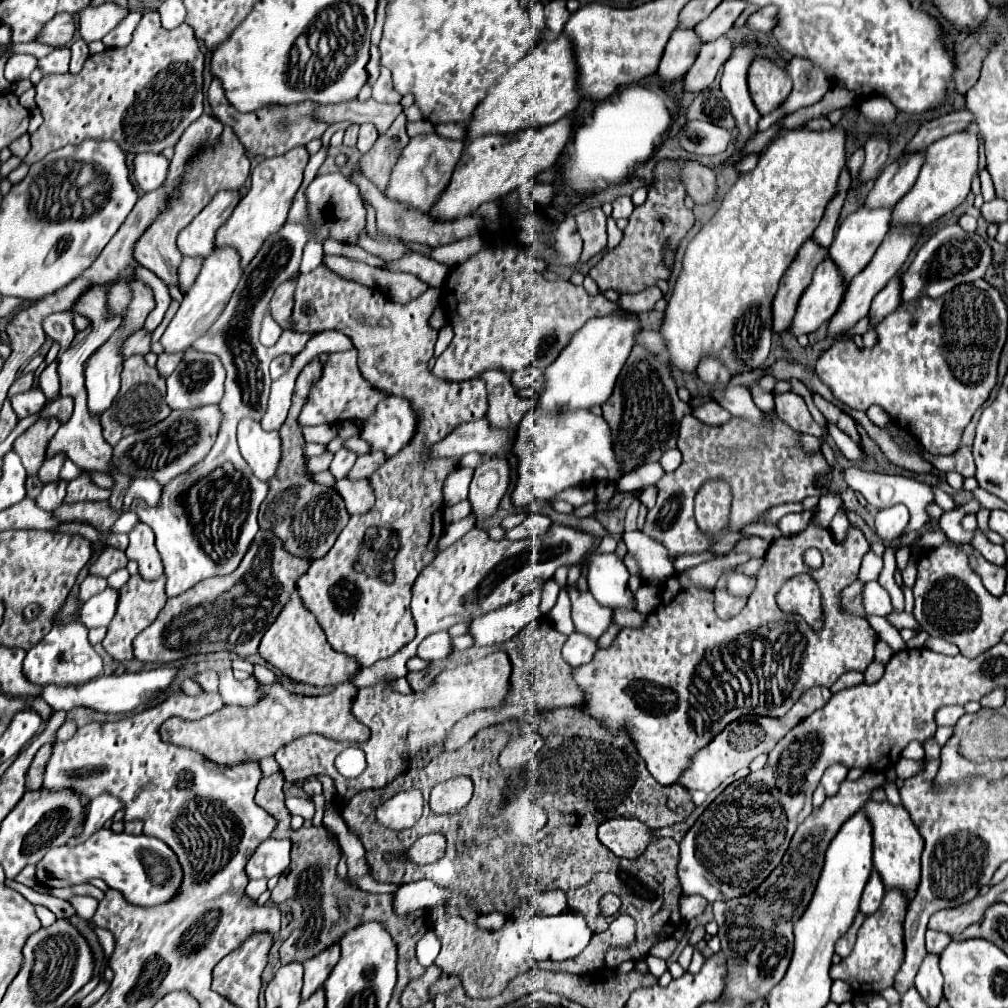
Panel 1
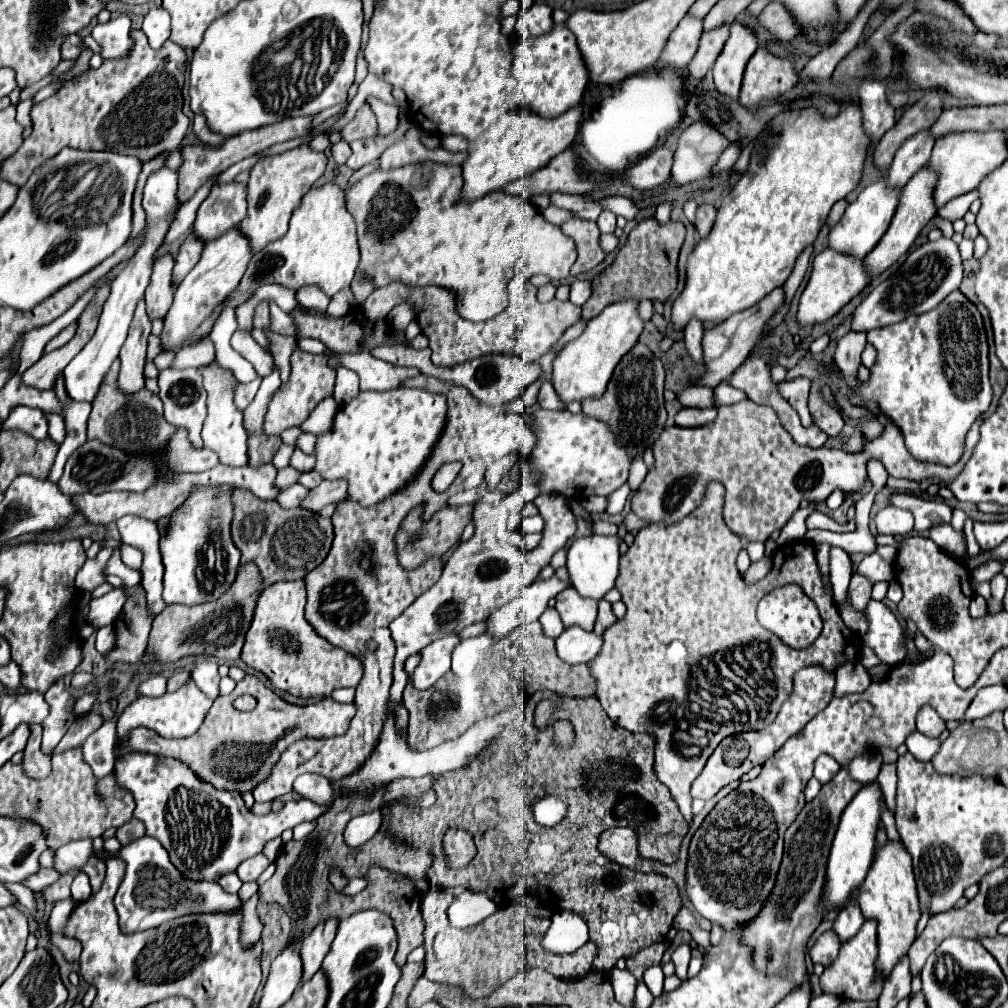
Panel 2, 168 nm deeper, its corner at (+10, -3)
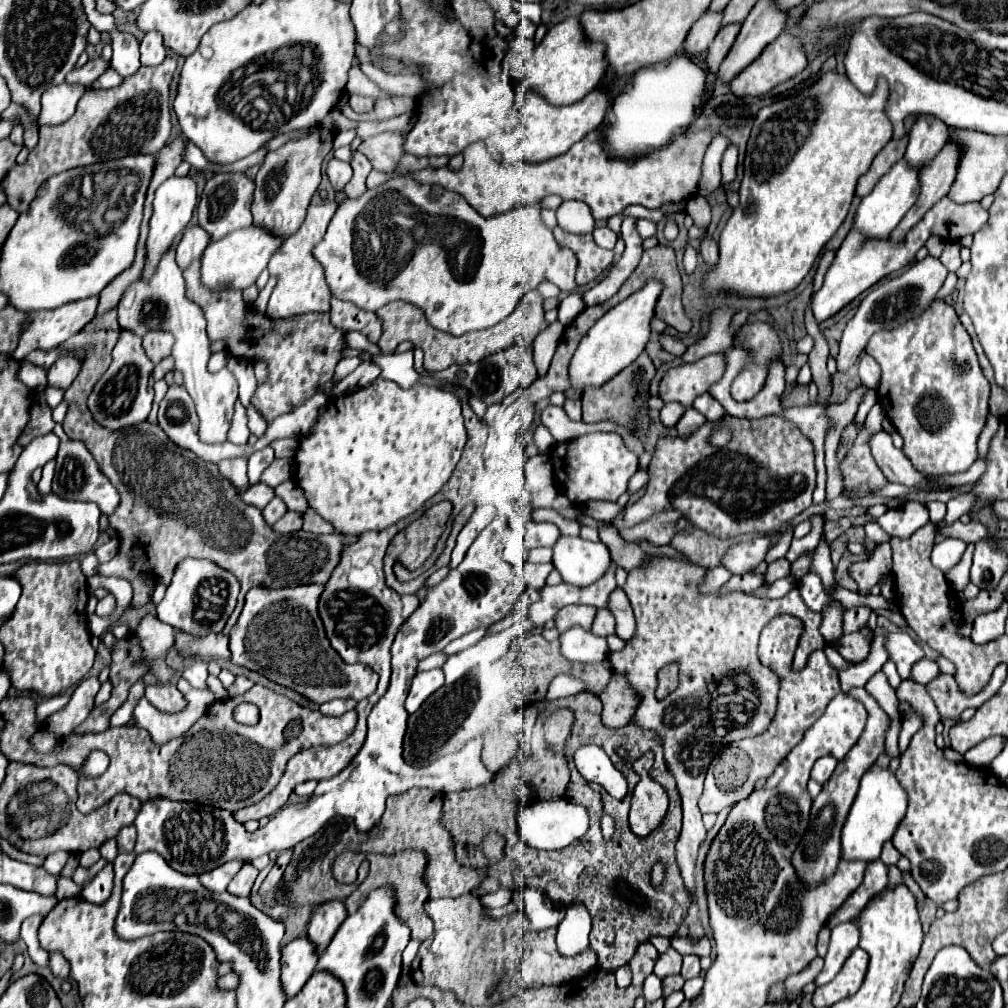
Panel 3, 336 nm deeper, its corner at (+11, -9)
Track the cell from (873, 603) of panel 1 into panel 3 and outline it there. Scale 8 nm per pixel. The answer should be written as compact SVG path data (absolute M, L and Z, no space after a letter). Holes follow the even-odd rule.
M894 632L886 636L886 648L890 652L890 660L896 662L898 674L902 680L910 678L912 666L924 658L922 648L904 632Z

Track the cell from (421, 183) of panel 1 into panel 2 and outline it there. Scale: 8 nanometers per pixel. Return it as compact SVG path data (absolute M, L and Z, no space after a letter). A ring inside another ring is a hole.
M417 162L391 170L379 168L347 190L347 206L357 220L357 236L361 248L359 268L375 278L377 288L395 280L411 286L445 286L459 294L461 316L473 322L481 322L497 316L497 312L505 308L505 286L513 274L545 274L551 280L563 280L569 276L569 268L577 258L575 244L561 232L559 226L549 224L535 204L529 204L521 196L513 196L503 190L491 192L483 200L463 204L459 202L461 184L461 166ZM389 188L399 188L399 192L403 192L405 196L389 196Z

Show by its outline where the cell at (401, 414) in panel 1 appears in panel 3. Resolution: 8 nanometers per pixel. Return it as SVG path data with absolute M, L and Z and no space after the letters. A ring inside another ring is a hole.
M376 378L374 382L370 382L368 386L356 390L352 394L346 394L346 396L336 398L336 400L334 398L328 400L326 410L322 412L318 422L310 428L308 436L304 436L298 444L298 448L296 448L296 454L294 454L294 464L296 464L294 482L304 490L308 506L314 508L326 522L330 522L338 534L360 536L360 534L370 532L370 530L384 530L384 528L396 524L398 520L414 514L416 510L420 510L424 506L424 502L430 500L436 492L440 492L442 486L450 480L450 476L452 476L452 472L454 472L454 468L456 468L456 464L462 456L464 444L466 444L466 428L464 428L464 420L462 420L462 402L454 392L434 388L434 386L424 386L424 384L414 384L412 388L404 390L396 382Z

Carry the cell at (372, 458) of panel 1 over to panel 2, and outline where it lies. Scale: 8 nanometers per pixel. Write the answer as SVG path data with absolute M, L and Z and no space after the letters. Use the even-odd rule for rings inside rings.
M345 478L339 480L323 480L317 488L311 490L311 494L303 500L303 508L309 508L313 512L319 512L329 502L339 502L347 496L349 482Z

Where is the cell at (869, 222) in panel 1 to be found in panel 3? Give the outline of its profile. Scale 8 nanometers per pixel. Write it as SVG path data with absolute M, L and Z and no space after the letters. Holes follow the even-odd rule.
M898 160L890 168L890 172L878 180L874 190L862 198L856 218L854 218L854 228L860 230L868 238L886 238L900 224L904 214L912 208L918 194L920 194L918 172L906 160Z

